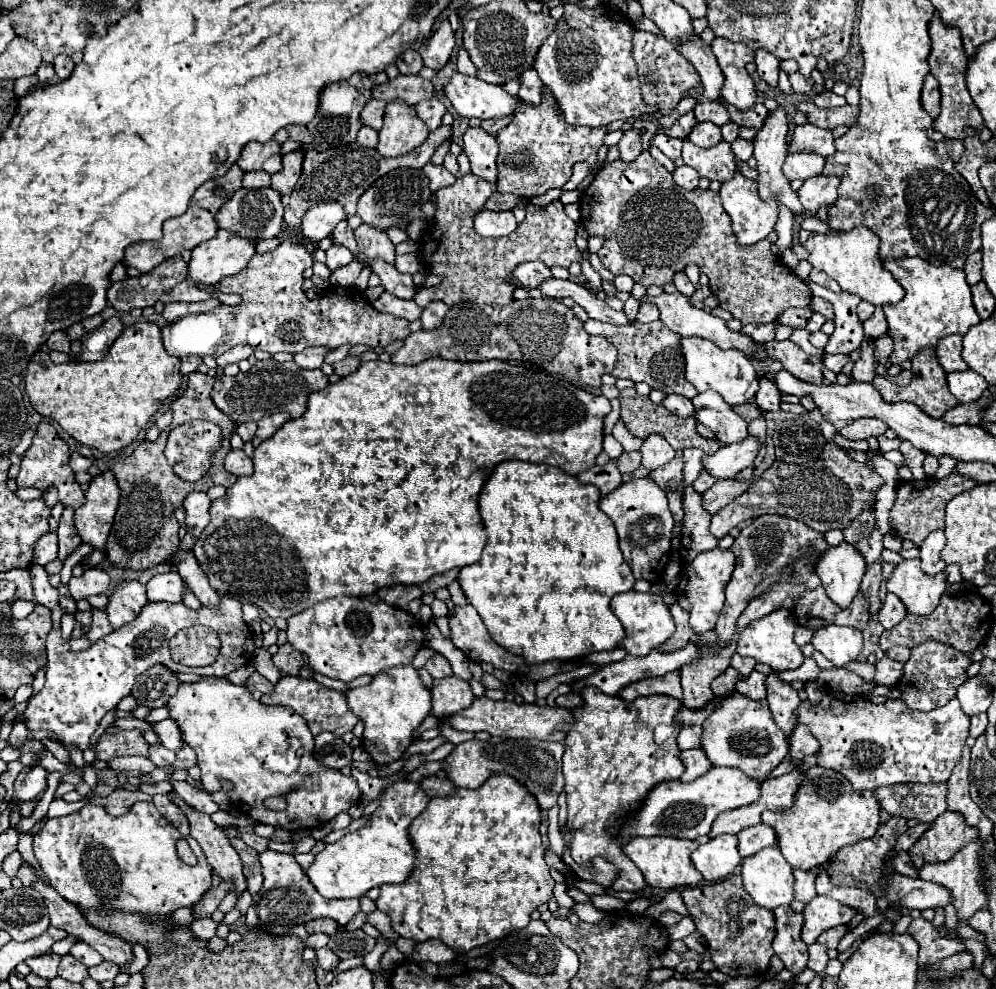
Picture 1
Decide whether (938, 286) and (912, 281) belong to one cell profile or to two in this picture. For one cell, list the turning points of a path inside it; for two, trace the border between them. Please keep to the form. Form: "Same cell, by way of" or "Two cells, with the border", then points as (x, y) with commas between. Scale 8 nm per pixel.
Same cell, by way of (925, 284)

